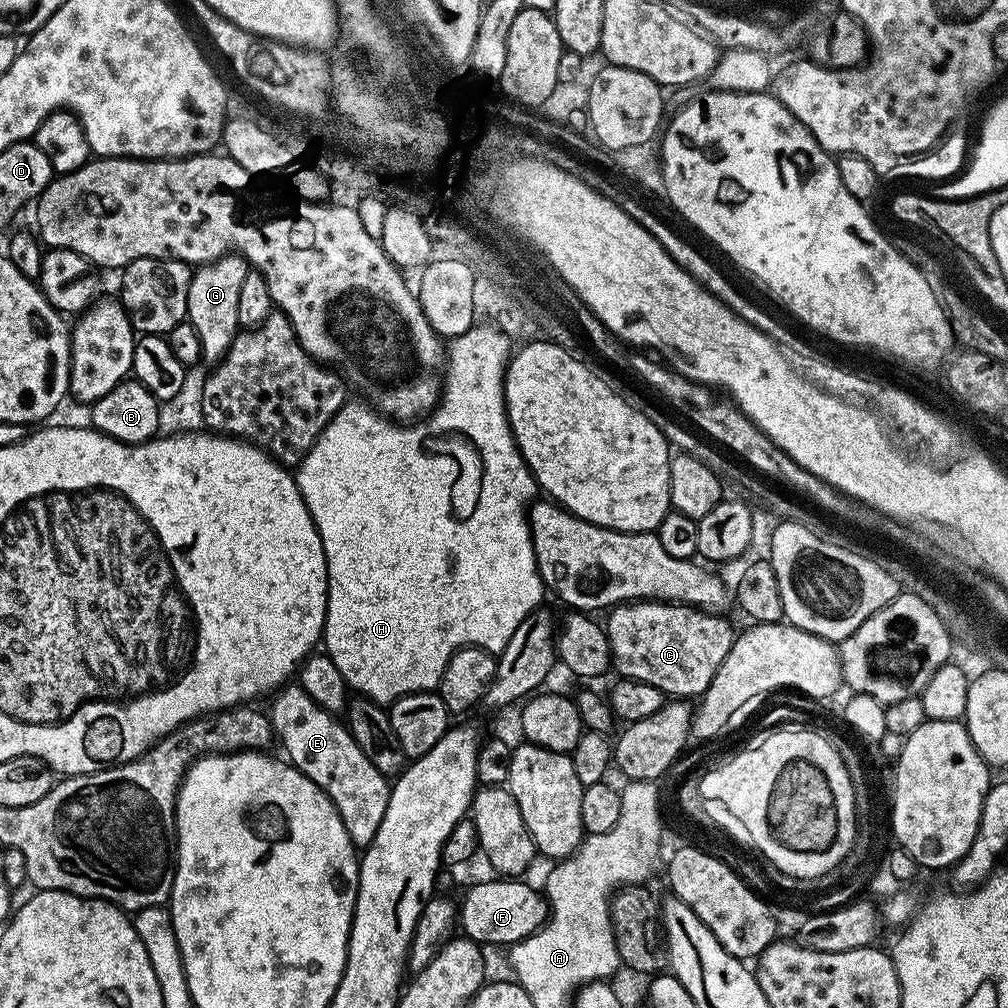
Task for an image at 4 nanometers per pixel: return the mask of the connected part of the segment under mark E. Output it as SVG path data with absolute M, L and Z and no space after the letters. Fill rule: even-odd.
M292 682L279 689L270 703L272 731L278 744L284 747L283 755L293 768L313 780L332 799L353 844L366 846L374 842L378 826L382 826L382 814L386 814L389 781L370 766L370 758L358 750L347 727L341 721L339 724L333 713L322 710L299 683Z

